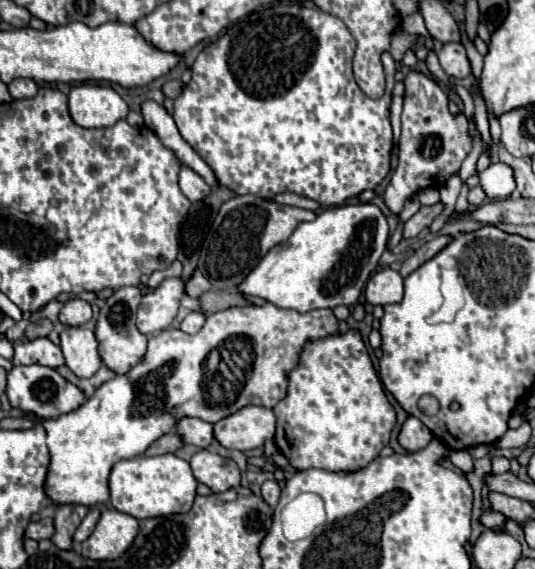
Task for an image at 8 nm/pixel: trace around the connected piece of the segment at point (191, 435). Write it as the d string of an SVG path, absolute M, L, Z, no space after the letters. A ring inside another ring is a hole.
M181 417L175 423L175 433L181 435L181 439L189 445L197 445L197 447L209 447L209 443L213 441L213 425L205 423L201 419L189 419L189 417Z

